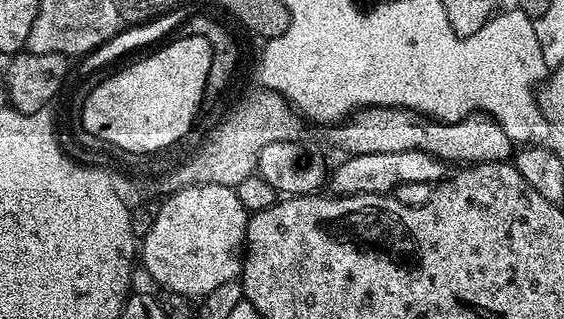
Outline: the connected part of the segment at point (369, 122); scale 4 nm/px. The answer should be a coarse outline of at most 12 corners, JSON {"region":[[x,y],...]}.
{"region":[[362,108],[331,132],[348,156],[418,150],[471,166],[514,152],[485,114],[443,124]]}

